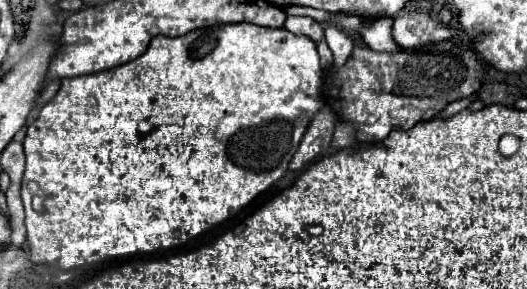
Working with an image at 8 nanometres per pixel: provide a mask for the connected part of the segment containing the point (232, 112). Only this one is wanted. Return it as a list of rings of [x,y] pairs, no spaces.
[[[220,24],[214,28],[192,30],[190,34],[168,38],[156,36],[148,50],[136,60],[102,70],[98,74],[84,74],[76,78],[64,78],[58,94],[40,110],[40,116],[28,126],[22,142],[26,154],[26,168],[22,176],[20,196],[26,210],[26,244],[30,260],[34,264],[58,266],[60,270],[72,270],[86,264],[96,264],[106,258],[126,256],[136,252],[166,250],[206,232],[212,226],[236,216],[258,194],[272,186],[286,170],[298,150],[298,144],[312,120],[312,116],[324,106],[320,92],[323,86],[323,69],[316,52],[316,44],[306,36],[294,36],[288,30],[258,28],[254,24]]]

